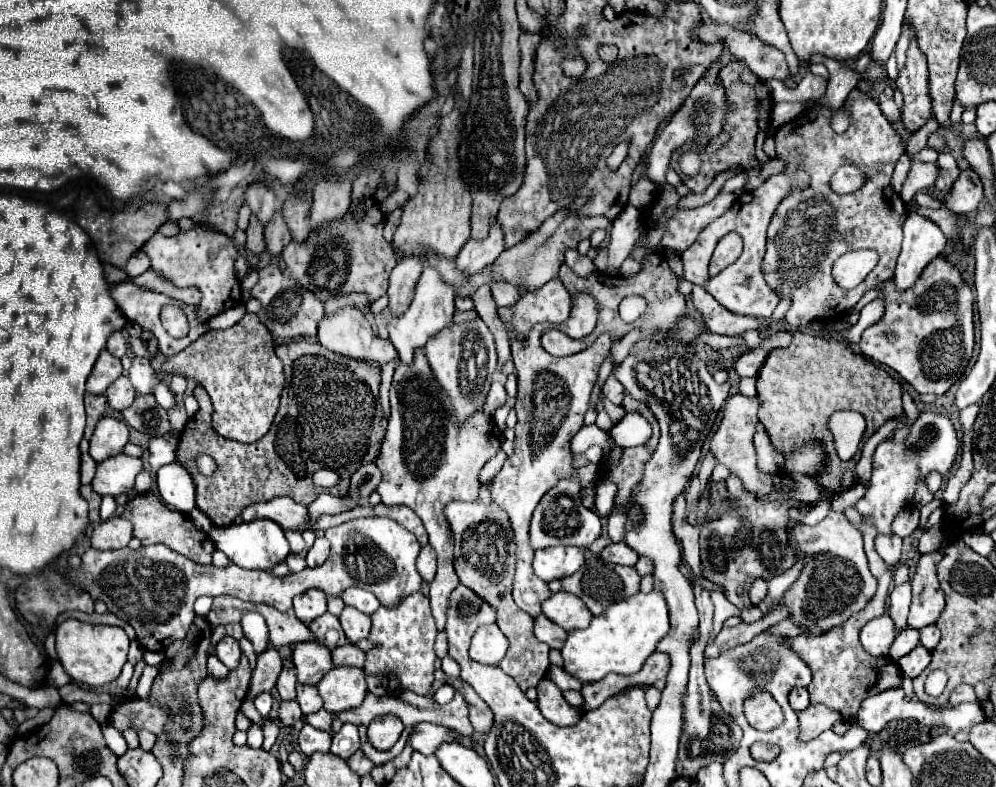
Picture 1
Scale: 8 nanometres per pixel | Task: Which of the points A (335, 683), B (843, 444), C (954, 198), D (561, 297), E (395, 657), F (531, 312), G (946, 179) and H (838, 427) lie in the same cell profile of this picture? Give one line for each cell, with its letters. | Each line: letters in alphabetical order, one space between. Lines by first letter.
A
B H
C
D F
E
G

